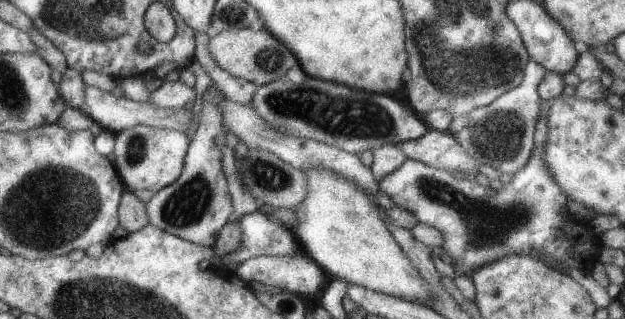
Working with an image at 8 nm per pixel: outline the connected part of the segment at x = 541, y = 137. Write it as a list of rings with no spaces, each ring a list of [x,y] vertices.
[[[542,105],[540,116],[538,121],[535,123],[534,147],[530,154],[529,160],[525,162],[525,164],[515,174],[513,174],[511,181],[502,184],[501,189],[499,190],[492,190],[489,187],[483,187],[476,183],[475,180],[473,182],[468,180],[467,176],[452,174],[449,171],[443,169],[436,169],[432,166],[422,163],[421,161],[416,161],[413,159],[407,159],[403,161],[396,169],[393,169],[389,174],[386,174],[383,176],[383,178],[378,180],[378,187],[380,188],[380,191],[384,192],[394,202],[395,205],[397,205],[399,208],[409,211],[411,215],[415,216],[419,223],[425,223],[426,225],[436,228],[439,232],[442,232],[441,247],[444,249],[445,253],[449,254],[455,259],[455,264],[452,265],[455,272],[459,271],[460,273],[463,273],[470,278],[470,272],[472,270],[482,267],[484,264],[497,260],[502,256],[518,254],[529,255],[534,259],[539,259],[538,257],[535,257],[535,252],[537,252],[537,255],[538,252],[539,254],[546,254],[547,257],[551,258],[551,260],[554,260],[557,264],[562,265],[567,270],[571,267],[584,270],[584,268],[582,268],[583,259],[591,258],[591,255],[593,255],[593,247],[597,247],[597,244],[599,243],[597,236],[591,232],[586,223],[576,222],[575,220],[565,220],[565,218],[561,216],[562,213],[567,212],[565,203],[568,201],[568,198],[563,194],[563,192],[561,192],[559,186],[553,182],[551,174],[549,174],[549,171],[544,167],[542,161],[542,152],[546,141],[547,130],[544,108],[545,106]]]

